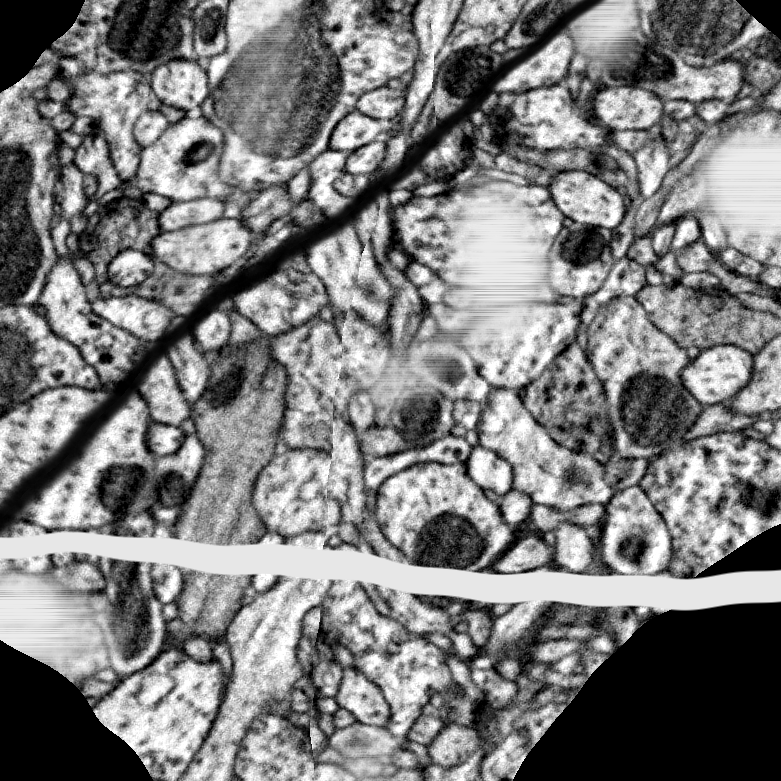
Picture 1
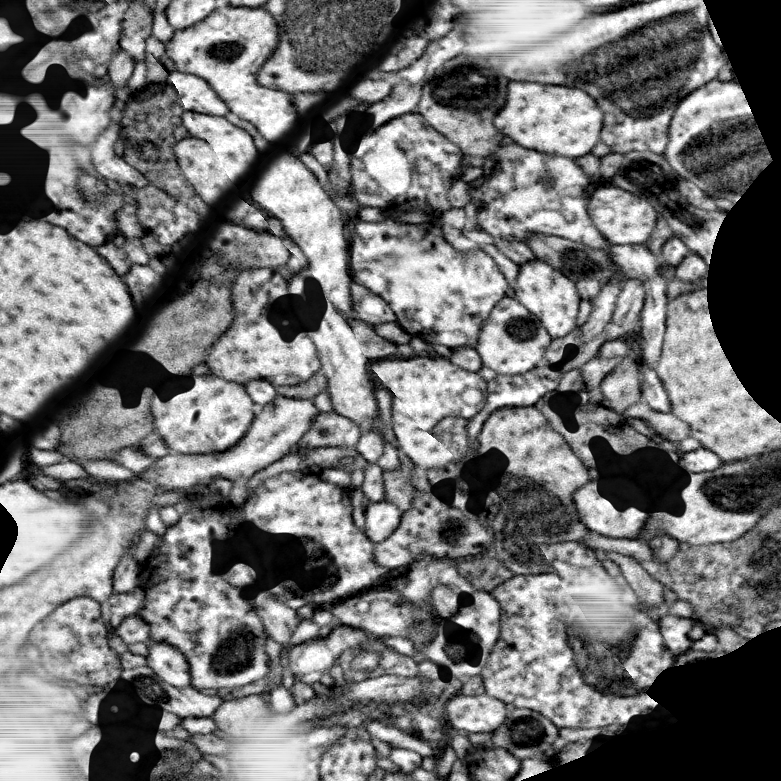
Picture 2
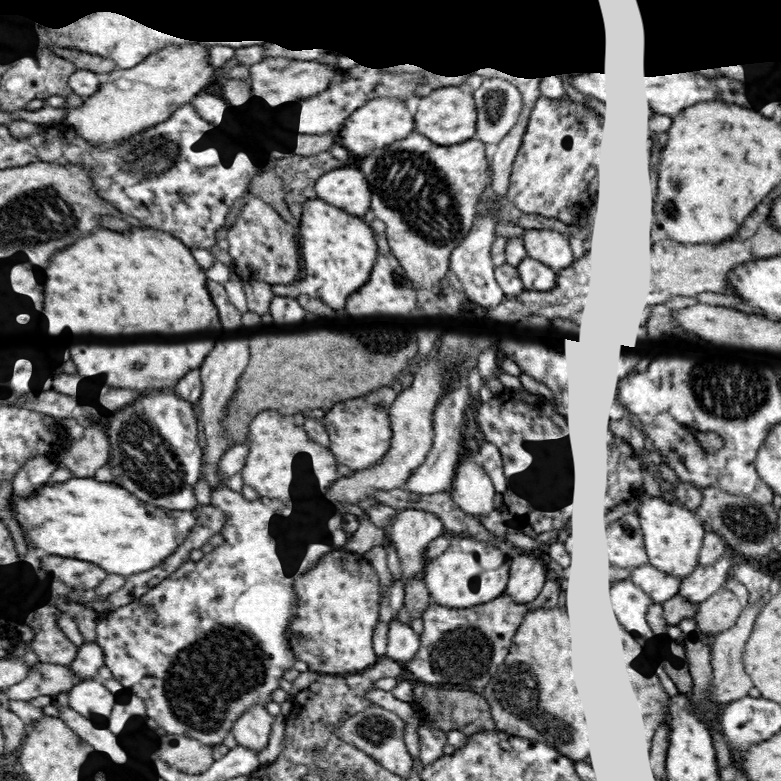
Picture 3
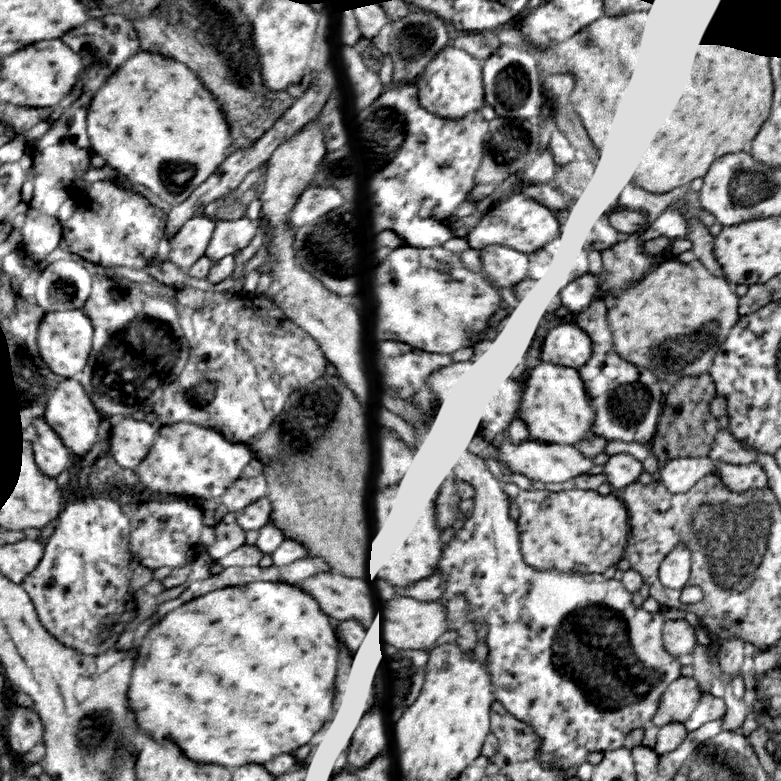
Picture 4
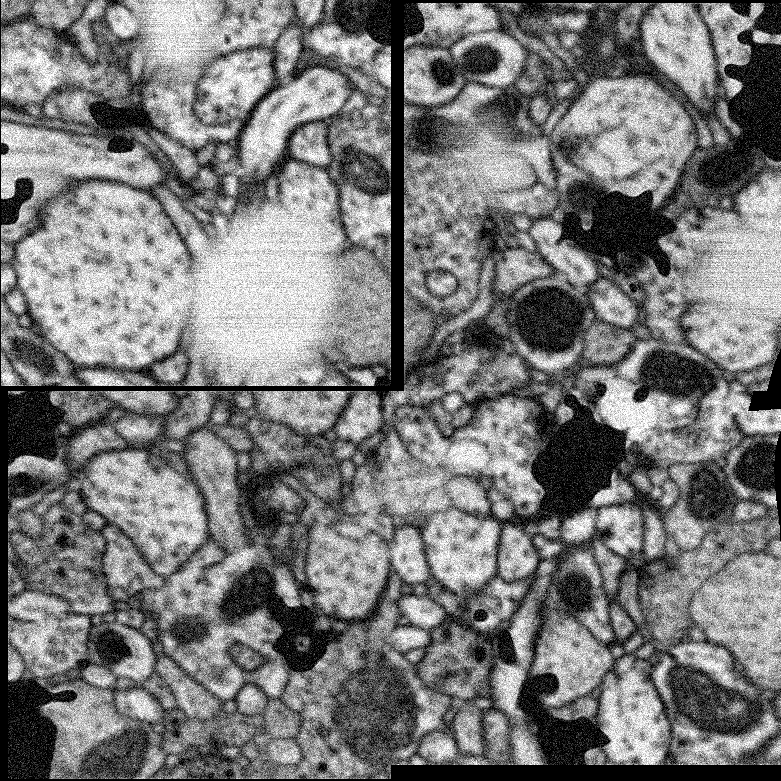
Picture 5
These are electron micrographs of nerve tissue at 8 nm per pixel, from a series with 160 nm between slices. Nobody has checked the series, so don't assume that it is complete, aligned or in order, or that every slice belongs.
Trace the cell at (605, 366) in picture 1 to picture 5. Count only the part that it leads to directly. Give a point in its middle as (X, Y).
(568, 663)

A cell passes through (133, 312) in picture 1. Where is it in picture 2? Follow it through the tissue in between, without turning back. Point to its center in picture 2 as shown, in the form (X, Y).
(107, 164)

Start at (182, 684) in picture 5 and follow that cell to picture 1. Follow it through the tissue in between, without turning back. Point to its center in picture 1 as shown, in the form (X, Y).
(452, 746)

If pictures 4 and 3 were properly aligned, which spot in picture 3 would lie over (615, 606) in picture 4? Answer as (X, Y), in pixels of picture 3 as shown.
(272, 674)

